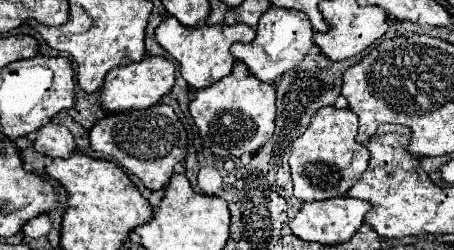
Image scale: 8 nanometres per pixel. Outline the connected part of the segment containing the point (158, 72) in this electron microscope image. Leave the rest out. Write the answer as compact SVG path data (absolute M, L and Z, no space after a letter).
M146 56L140 62L130 62L126 66L112 68L102 86L102 108L108 114L126 112L126 110L146 110L148 106L154 106L162 100L164 94L168 94L174 86L174 64L162 56Z

